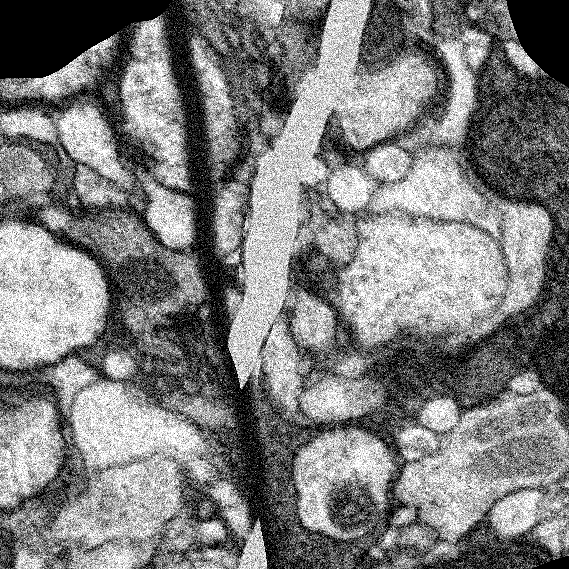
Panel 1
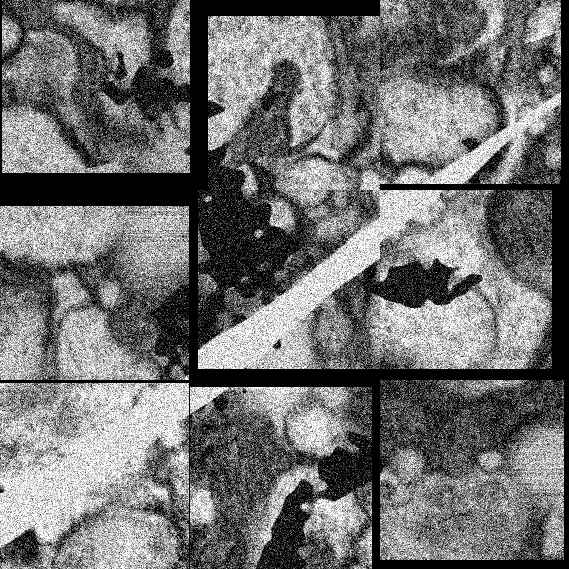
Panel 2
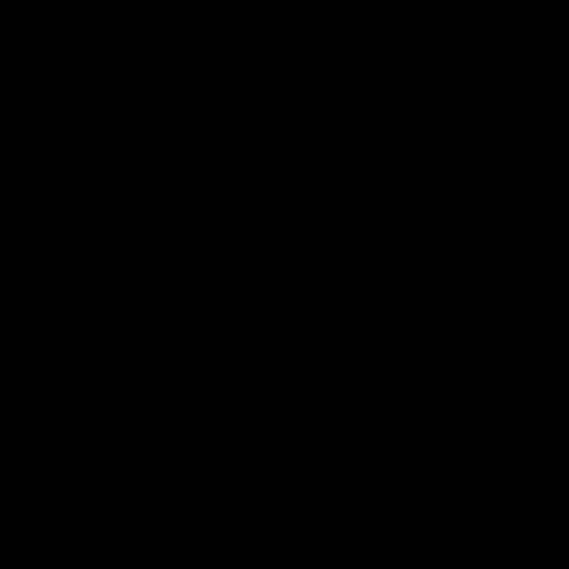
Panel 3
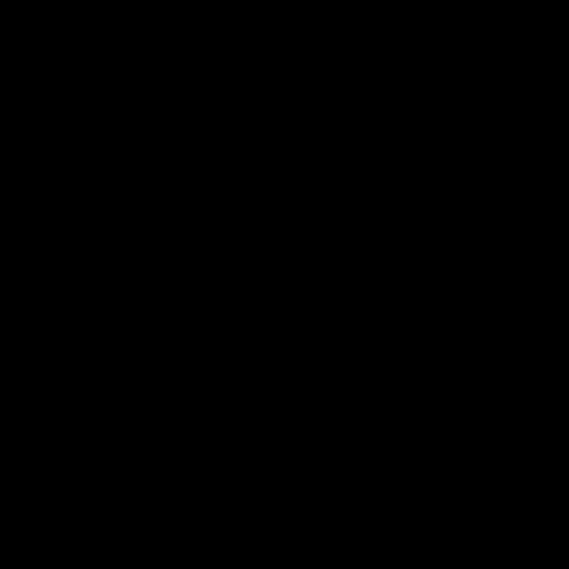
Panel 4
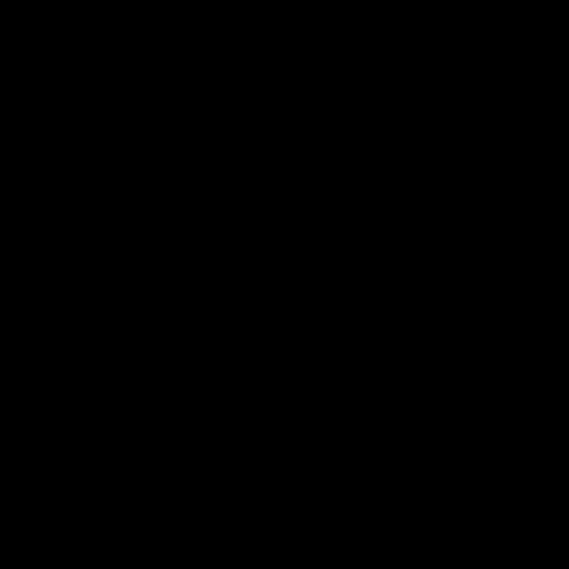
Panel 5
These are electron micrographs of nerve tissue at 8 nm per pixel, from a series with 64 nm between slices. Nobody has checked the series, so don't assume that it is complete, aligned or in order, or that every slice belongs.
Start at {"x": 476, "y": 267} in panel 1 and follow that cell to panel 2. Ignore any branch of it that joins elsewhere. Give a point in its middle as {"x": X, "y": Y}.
{"x": 422, "y": 318}

